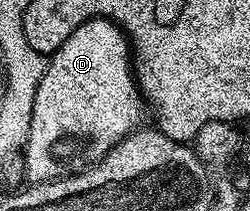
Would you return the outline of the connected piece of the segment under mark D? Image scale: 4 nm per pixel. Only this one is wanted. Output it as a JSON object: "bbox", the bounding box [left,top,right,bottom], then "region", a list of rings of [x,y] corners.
{"bbox":[21,18,145,184],"region":[[[91,18],[58,45],[55,55],[47,58],[45,76],[41,76],[41,84],[37,84],[33,120],[29,120],[29,136],[21,151],[23,174],[31,184],[67,178],[95,165],[121,139],[144,125],[145,99],[135,82],[127,35],[116,22],[110,22],[107,18]]]}

